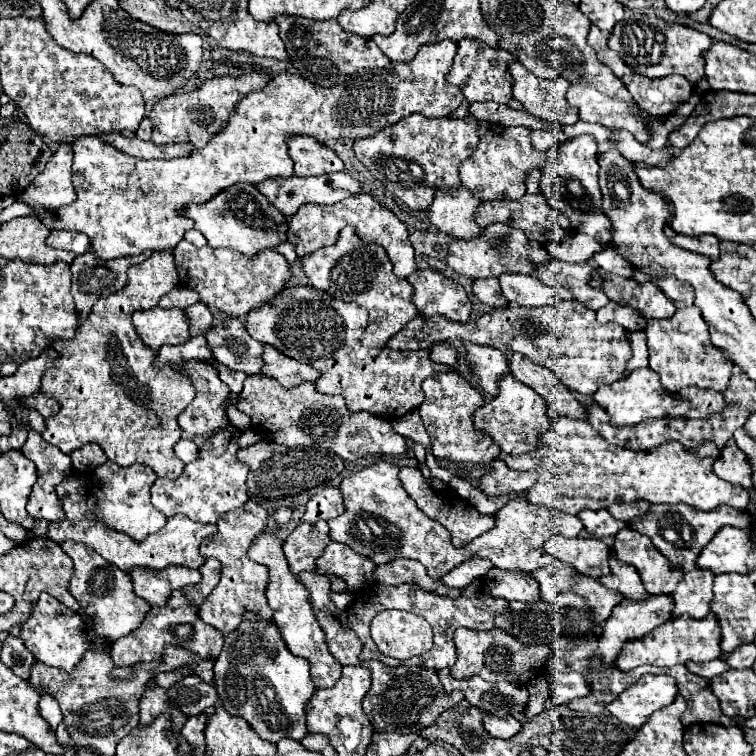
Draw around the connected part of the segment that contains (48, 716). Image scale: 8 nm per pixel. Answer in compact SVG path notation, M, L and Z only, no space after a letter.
M42 696L42 700L40 700L40 716L44 716L44 720L52 728L52 732L56 732L58 724L62 722L62 712L60 712L60 706L56 704L56 700L52 696Z

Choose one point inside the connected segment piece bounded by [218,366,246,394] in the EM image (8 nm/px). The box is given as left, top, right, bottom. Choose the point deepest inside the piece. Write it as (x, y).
(234, 380)

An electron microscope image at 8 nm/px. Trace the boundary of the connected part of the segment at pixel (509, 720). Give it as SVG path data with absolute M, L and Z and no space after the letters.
M484 712L484 728L496 738L512 738L520 732L522 724L514 716L494 716Z

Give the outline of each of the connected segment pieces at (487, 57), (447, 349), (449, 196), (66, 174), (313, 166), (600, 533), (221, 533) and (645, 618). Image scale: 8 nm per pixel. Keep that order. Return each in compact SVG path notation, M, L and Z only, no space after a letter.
M460 40L458 42L458 54L454 58L454 66L448 72L446 80L454 86L458 86L466 100L474 102L500 102L500 104L508 104L512 100L512 78L508 74L508 64L514 60L514 56L506 50L500 48L492 48L484 42L476 42L476 40Z
M437 342L431 348L430 354L432 360L442 364L448 364L453 369L456 368L456 348L452 348L448 342Z
M442 188L436 192L426 216L440 232L470 240L482 232L482 228L474 222L478 204L480 200L476 200L476 196L472 196L466 188Z
M68 142L60 144L54 156L48 160L44 172L16 196L16 202L24 202L32 208L62 208L76 200L72 186L72 148Z
M292 136L292 140L288 140L288 154L294 160L296 176L322 176L344 170L336 152L312 140L312 136Z
M584 510L584 512L578 512L576 516L580 518L580 522L588 530L588 534L594 538L616 536L626 526L624 522L612 518L608 514L608 510Z
M248 500L240 510L224 514L216 522L218 532L208 536L200 546L200 554L204 558L216 558L222 562L220 582L200 606L200 618L224 634L230 634L234 628L238 628L246 612L260 614L266 620L272 618L272 610L264 600L264 592L268 586L268 568L248 558L248 548L252 540L256 540L256 536L266 530L266 524L268 524L268 512L260 504Z
M650 596L644 602L620 602L614 610L612 616L604 622L604 632L598 638L598 653L601 657L604 667L613 666L617 655L622 649L622 646L628 640L638 640L640 636L646 636L648 632L652 632L652 628L658 628L660 624L664 624L672 612L674 604L670 596Z

